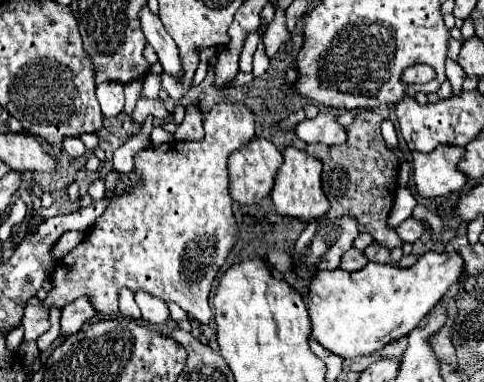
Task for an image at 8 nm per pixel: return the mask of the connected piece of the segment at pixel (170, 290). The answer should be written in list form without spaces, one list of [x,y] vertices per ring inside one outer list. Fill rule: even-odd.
[[[218,103],[210,109],[203,120],[204,141],[168,141],[164,145],[152,145],[134,155],[134,171],[140,173],[140,181],[130,185],[124,195],[112,195],[106,211],[94,223],[94,229],[86,233],[86,239],[72,249],[64,259],[56,261],[52,273],[54,289],[48,293],[44,305],[38,299],[30,299],[24,311],[22,325],[26,329],[24,339],[38,339],[50,329],[48,307],[52,303],[64,305],[78,297],[88,295],[98,313],[116,315],[118,313],[118,291],[128,287],[132,291],[146,289],[150,295],[162,301],[178,303],[186,313],[192,313],[200,323],[208,323],[210,311],[210,291],[212,283],[226,263],[234,243],[238,241],[236,219],[232,213],[232,197],[228,193],[228,155],[238,151],[254,137],[254,115],[240,103]]]

